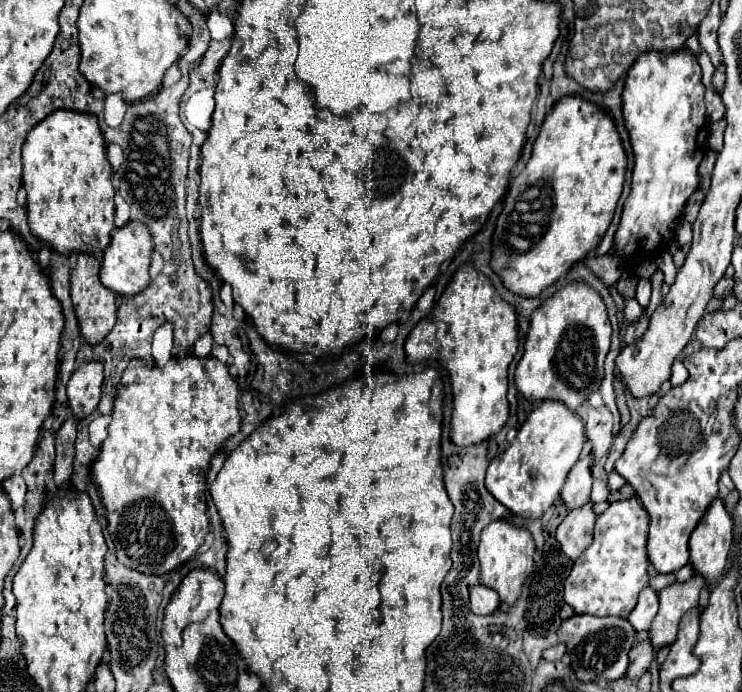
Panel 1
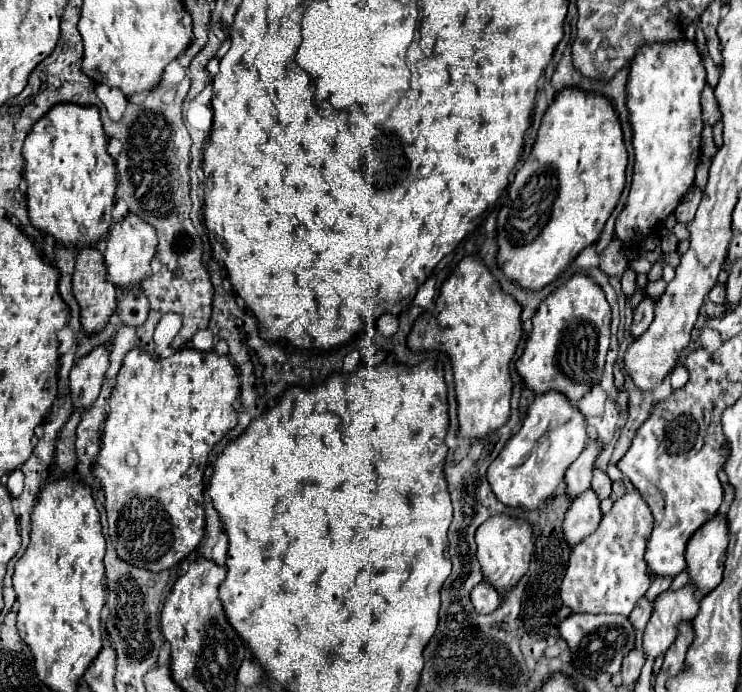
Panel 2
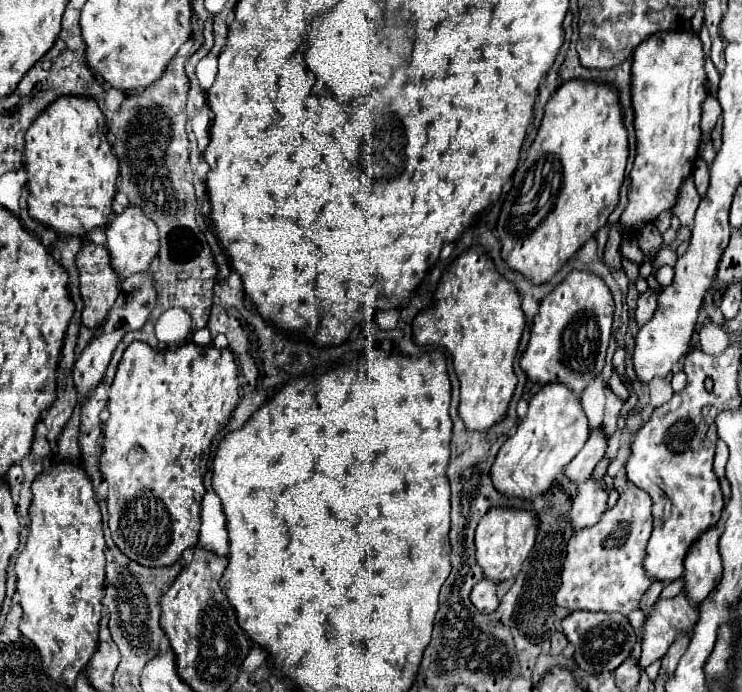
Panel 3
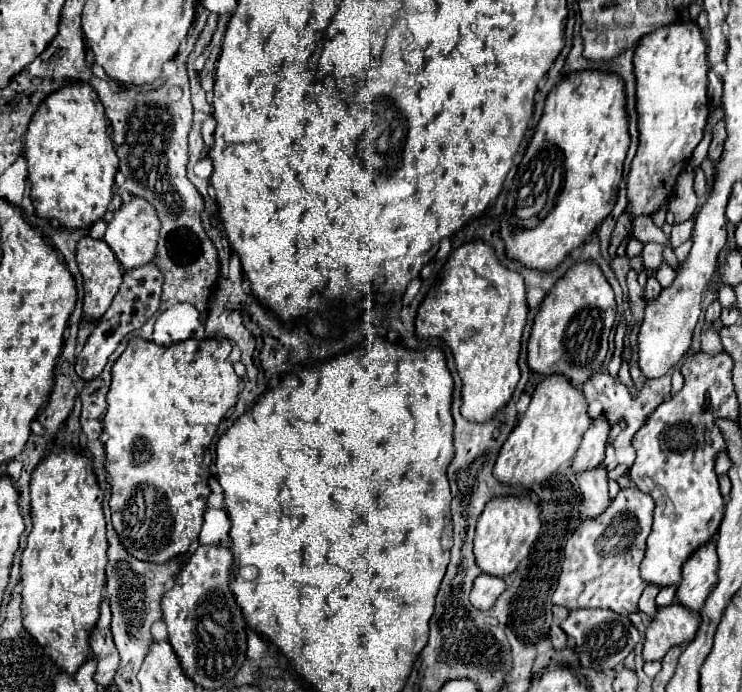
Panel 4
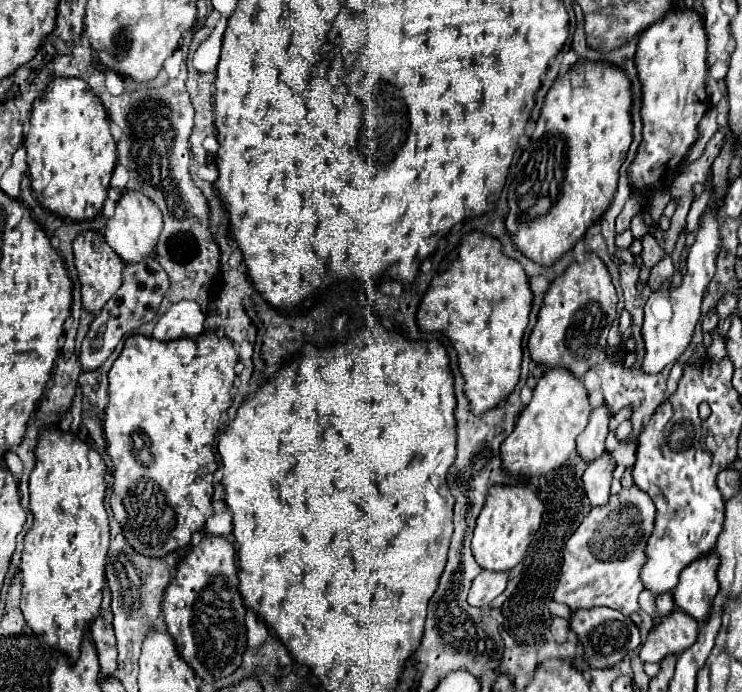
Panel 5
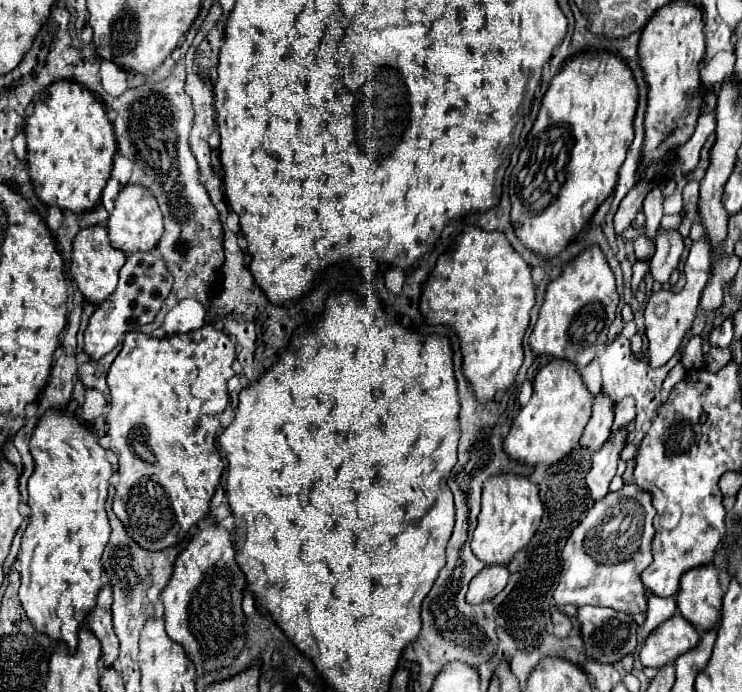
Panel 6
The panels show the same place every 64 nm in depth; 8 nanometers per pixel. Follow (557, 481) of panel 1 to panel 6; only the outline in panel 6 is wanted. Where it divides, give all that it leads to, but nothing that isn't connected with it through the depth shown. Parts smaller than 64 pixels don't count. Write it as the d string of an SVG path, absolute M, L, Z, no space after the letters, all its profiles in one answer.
M550 360L538 370L532 382L534 394L530 402L520 408L506 438L506 452L510 452L514 460L534 466L556 464L578 444L592 414L592 394L574 366L570 360Z

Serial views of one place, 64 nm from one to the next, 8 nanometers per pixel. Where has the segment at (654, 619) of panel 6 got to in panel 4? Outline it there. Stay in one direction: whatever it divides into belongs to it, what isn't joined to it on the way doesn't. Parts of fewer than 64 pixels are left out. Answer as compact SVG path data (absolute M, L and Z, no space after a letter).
M662 588L660 594L656 596L656 604L658 604L660 608L670 606L670 604L674 602L674 594L676 594L676 588Z

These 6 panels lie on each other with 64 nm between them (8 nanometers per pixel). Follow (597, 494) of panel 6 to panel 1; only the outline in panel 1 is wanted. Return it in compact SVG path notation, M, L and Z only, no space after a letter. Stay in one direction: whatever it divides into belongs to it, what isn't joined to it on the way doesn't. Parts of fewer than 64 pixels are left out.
M592 502L584 504L582 508L574 508L568 512L568 516L562 520L562 524L556 530L556 538L564 550L564 554L570 560L576 560L576 556L580 556L582 548L586 548L586 544L590 544L592 540L592 532L594 532L594 524L598 514L592 510Z

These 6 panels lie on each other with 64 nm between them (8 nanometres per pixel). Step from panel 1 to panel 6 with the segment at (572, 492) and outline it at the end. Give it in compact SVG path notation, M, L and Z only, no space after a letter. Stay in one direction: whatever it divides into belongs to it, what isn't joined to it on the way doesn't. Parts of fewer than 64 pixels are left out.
M606 392L596 394L594 406L592 406L592 418L580 438L582 446L598 450L610 438L610 430L612 430L612 422L614 422L612 406L614 406L614 402L610 400L610 396Z

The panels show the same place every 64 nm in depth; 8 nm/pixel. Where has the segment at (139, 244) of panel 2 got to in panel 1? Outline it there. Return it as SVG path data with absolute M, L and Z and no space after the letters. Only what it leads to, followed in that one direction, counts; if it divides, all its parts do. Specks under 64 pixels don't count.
M130 220L122 228L116 228L112 232L112 240L110 240L108 248L104 250L104 260L102 260L102 270L100 270L102 284L106 284L106 288L110 288L122 296L134 296L134 294L142 292L142 288L146 288L146 284L150 282L148 268L150 268L152 252L154 252L152 234L146 228L146 224L142 224L138 220Z

